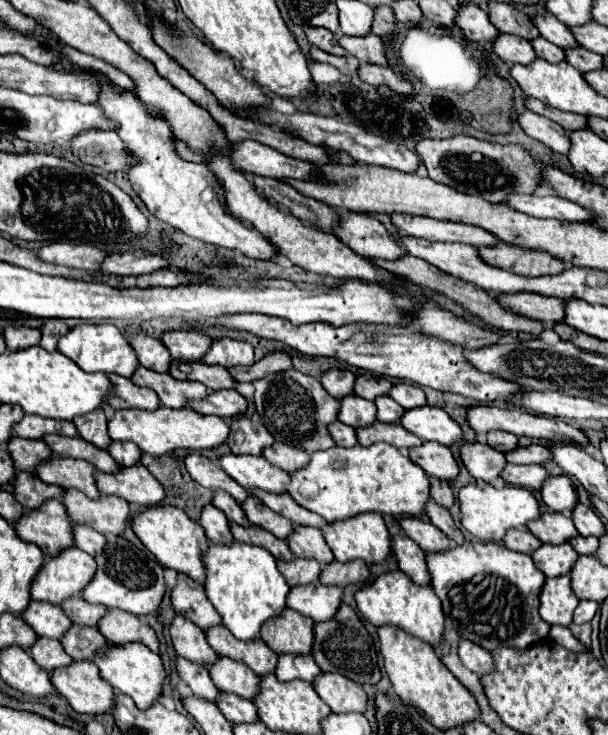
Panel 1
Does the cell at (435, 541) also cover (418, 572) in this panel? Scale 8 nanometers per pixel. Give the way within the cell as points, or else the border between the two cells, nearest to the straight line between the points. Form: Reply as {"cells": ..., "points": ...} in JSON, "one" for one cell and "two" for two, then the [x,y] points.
{"cells":"two","points":[[403,535],[412,539],[427,554]]}

